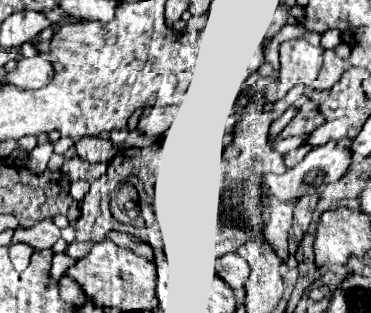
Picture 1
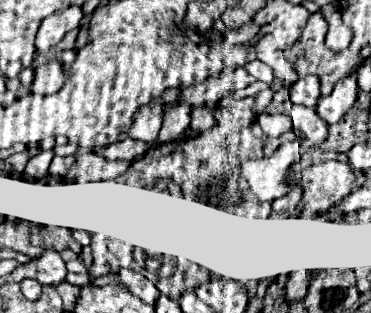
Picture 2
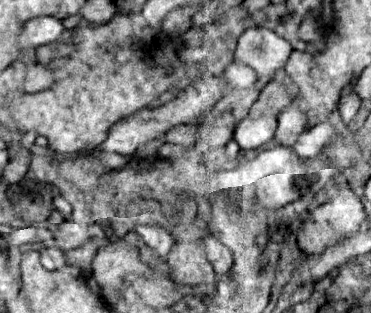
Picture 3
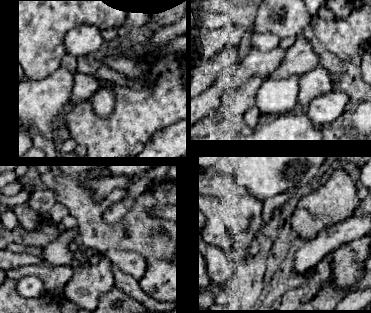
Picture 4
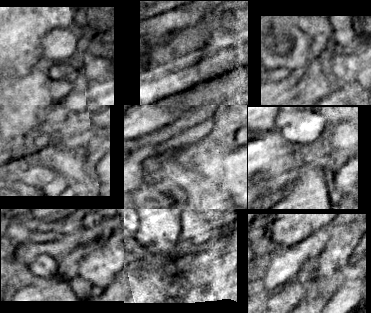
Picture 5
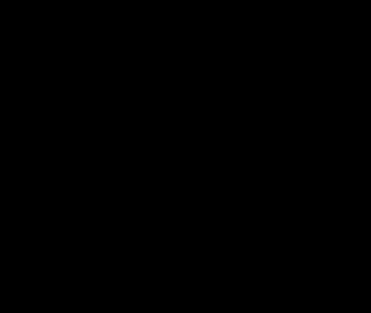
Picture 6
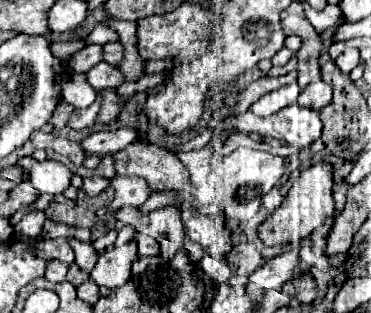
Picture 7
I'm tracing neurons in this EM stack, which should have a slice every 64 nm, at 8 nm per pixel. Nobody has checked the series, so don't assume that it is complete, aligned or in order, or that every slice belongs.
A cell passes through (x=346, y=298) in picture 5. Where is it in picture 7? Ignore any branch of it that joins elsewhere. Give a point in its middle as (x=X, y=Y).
(x=356, y=292)

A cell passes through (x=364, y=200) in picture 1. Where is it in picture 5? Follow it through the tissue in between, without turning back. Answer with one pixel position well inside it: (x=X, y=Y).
(x=346, y=179)

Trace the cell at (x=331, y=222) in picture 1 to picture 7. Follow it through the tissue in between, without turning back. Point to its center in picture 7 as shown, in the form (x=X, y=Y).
(x=307, y=208)

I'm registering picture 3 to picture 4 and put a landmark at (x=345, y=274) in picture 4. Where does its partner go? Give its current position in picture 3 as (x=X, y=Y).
(x=350, y=288)

